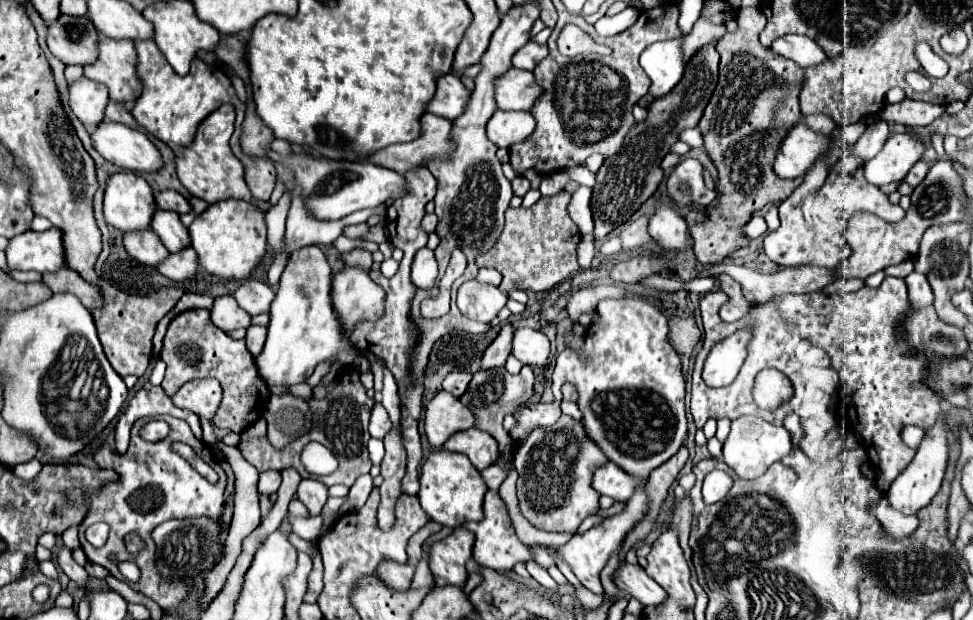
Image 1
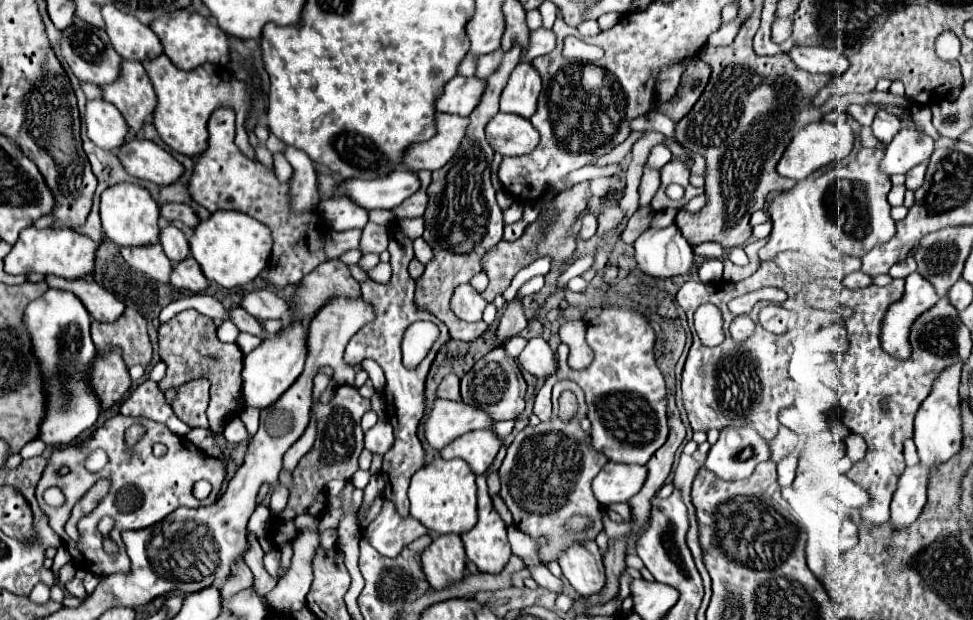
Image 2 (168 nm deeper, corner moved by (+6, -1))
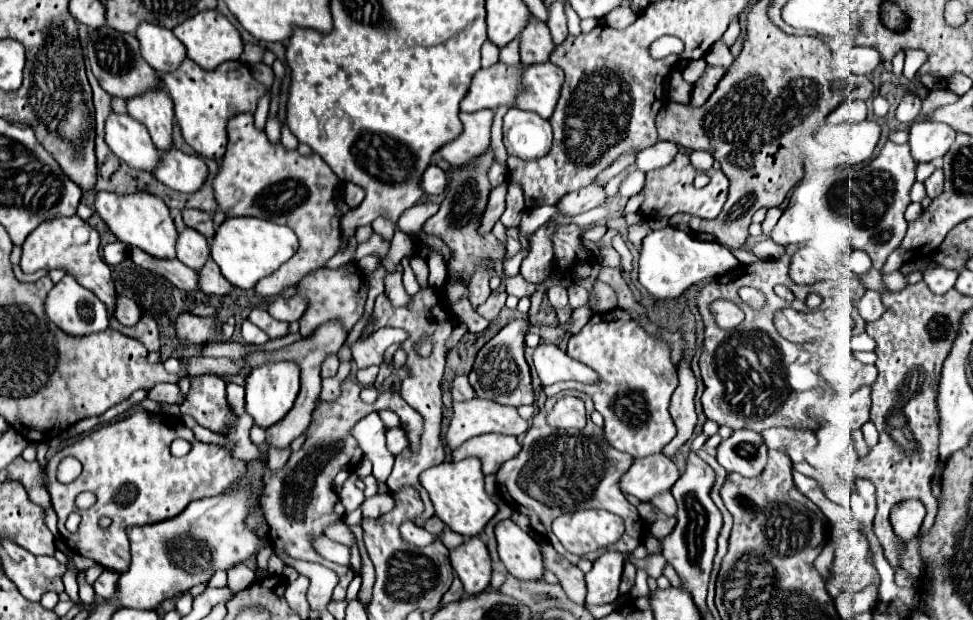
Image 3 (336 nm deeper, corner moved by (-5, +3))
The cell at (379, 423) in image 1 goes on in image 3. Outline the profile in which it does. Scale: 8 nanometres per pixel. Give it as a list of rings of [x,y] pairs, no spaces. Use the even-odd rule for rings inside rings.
[[[390,428],[386,432],[386,440],[388,440],[388,450],[396,456],[400,454],[406,446],[408,446],[408,438],[406,438],[406,432],[402,428]]]

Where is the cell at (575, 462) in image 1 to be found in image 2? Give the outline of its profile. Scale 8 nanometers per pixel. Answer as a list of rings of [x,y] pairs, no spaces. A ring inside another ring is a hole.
[[[563,380],[563,382],[557,382],[557,384],[555,384],[555,388],[553,388],[553,404],[555,404],[555,406],[553,406],[553,416],[551,416],[551,420],[549,420],[549,422],[541,422],[541,424],[537,424],[537,426],[527,426],[527,428],[525,428],[525,430],[521,430],[521,432],[519,432],[519,434],[517,434],[517,438],[515,438],[515,440],[513,440],[513,442],[511,442],[511,446],[509,446],[509,448],[507,448],[507,454],[505,454],[505,458],[503,458],[503,464],[501,464],[501,468],[499,468],[499,478],[501,478],[501,492],[499,492],[499,496],[501,496],[501,498],[503,498],[503,502],[505,502],[505,504],[507,504],[507,508],[509,508],[509,512],[511,512],[511,514],[513,514],[513,522],[515,522],[515,526],[517,526],[517,530],[521,530],[521,532],[523,532],[523,534],[529,534],[529,536],[531,536],[531,538],[533,538],[533,540],[537,540],[537,538],[541,538],[541,536],[547,536],[547,538],[549,538],[549,544],[547,544],[547,546],[541,546],[541,548],[539,548],[539,554],[541,554],[541,560],[543,560],[543,562],[551,562],[551,560],[557,560],[557,558],[559,558],[559,556],[561,556],[561,550],[565,550],[565,548],[569,548],[569,546],[571,546],[571,544],[575,544],[575,542],[585,542],[585,540],[583,540],[583,536],[581,536],[581,534],[567,534],[567,532],[565,532],[565,528],[563,528],[563,526],[565,526],[565,522],[567,522],[567,520],[569,520],[569,518],[571,518],[571,516],[575,516],[575,514],[585,514],[585,516],[591,516],[591,518],[593,518],[593,528],[589,528],[589,530],[587,530],[587,532],[583,532],[583,534],[589,534],[589,540],[595,540],[595,538],[597,538],[597,534],[599,534],[599,532],[601,532],[601,530],[603,530],[603,508],[601,508],[601,504],[599,504],[599,502],[597,502],[597,498],[595,498],[595,496],[593,496],[593,492],[591,492],[591,482],[593,482],[593,478],[595,478],[595,476],[597,476],[597,474],[599,474],[599,470],[601,470],[601,468],[603,468],[603,466],[605,466],[605,464],[607,464],[607,462],[609,462],[609,460],[607,460],[607,456],[605,456],[605,454],[601,454],[601,452],[597,452],[597,450],[595,450],[595,448],[593,448],[593,446],[591,446],[591,438],[589,438],[589,434],[587,434],[587,432],[583,432],[583,430],[581,430],[581,424],[579,424],[579,420],[581,420],[581,418],[585,418],[585,412],[587,412],[587,404],[585,404],[585,398],[583,398],[583,392],[581,392],[581,388],[579,388],[579,386],[577,386],[577,384],[573,384],[573,382],[571,382],[571,380]],[[563,390],[571,390],[571,392],[573,392],[573,394],[575,394],[575,396],[577,396],[577,402],[579,402],[579,414],[577,414],[577,416],[575,416],[575,420],[571,420],[571,422],[567,422],[567,424],[565,424],[565,422],[561,422],[561,420],[559,420],[559,418],[557,418],[557,404],[555,404],[555,402],[557,402],[557,398],[559,398],[559,394],[561,394],[561,392],[563,392]]]

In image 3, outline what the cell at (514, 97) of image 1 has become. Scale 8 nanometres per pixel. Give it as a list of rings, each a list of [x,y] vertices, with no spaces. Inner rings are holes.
[[[540,62],[526,66],[520,78],[524,86],[516,96],[516,108],[536,112],[542,118],[550,118],[560,96],[564,72],[552,62]]]

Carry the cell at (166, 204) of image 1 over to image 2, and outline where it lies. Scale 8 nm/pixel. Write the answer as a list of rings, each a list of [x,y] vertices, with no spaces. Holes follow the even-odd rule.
[[[163,204],[161,206],[161,216],[165,220],[181,220],[185,226],[189,228],[195,228],[199,224],[199,218],[197,214],[191,210],[191,206],[185,206],[185,204]]]

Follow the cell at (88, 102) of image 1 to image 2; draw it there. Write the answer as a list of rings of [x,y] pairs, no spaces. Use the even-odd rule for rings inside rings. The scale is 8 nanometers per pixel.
[[[89,100],[85,108],[87,136],[103,150],[117,150],[127,140],[129,126],[121,112],[107,100]]]

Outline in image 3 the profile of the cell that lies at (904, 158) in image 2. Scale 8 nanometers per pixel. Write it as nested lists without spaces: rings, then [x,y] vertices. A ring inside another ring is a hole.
[[[916,120],[910,128],[910,150],[916,162],[934,162],[948,152],[956,130],[932,120]]]

